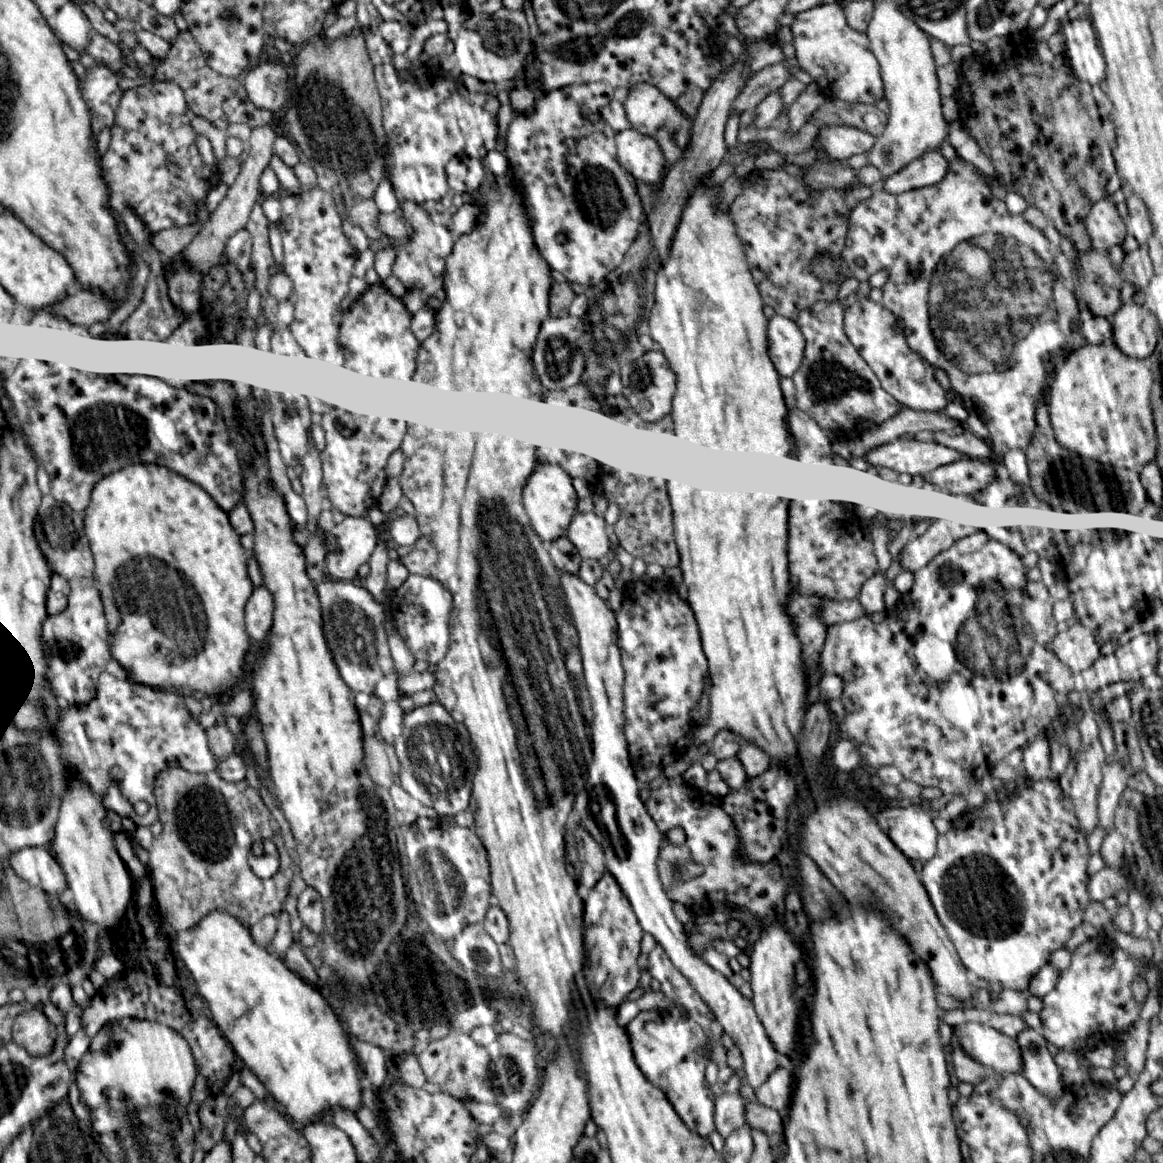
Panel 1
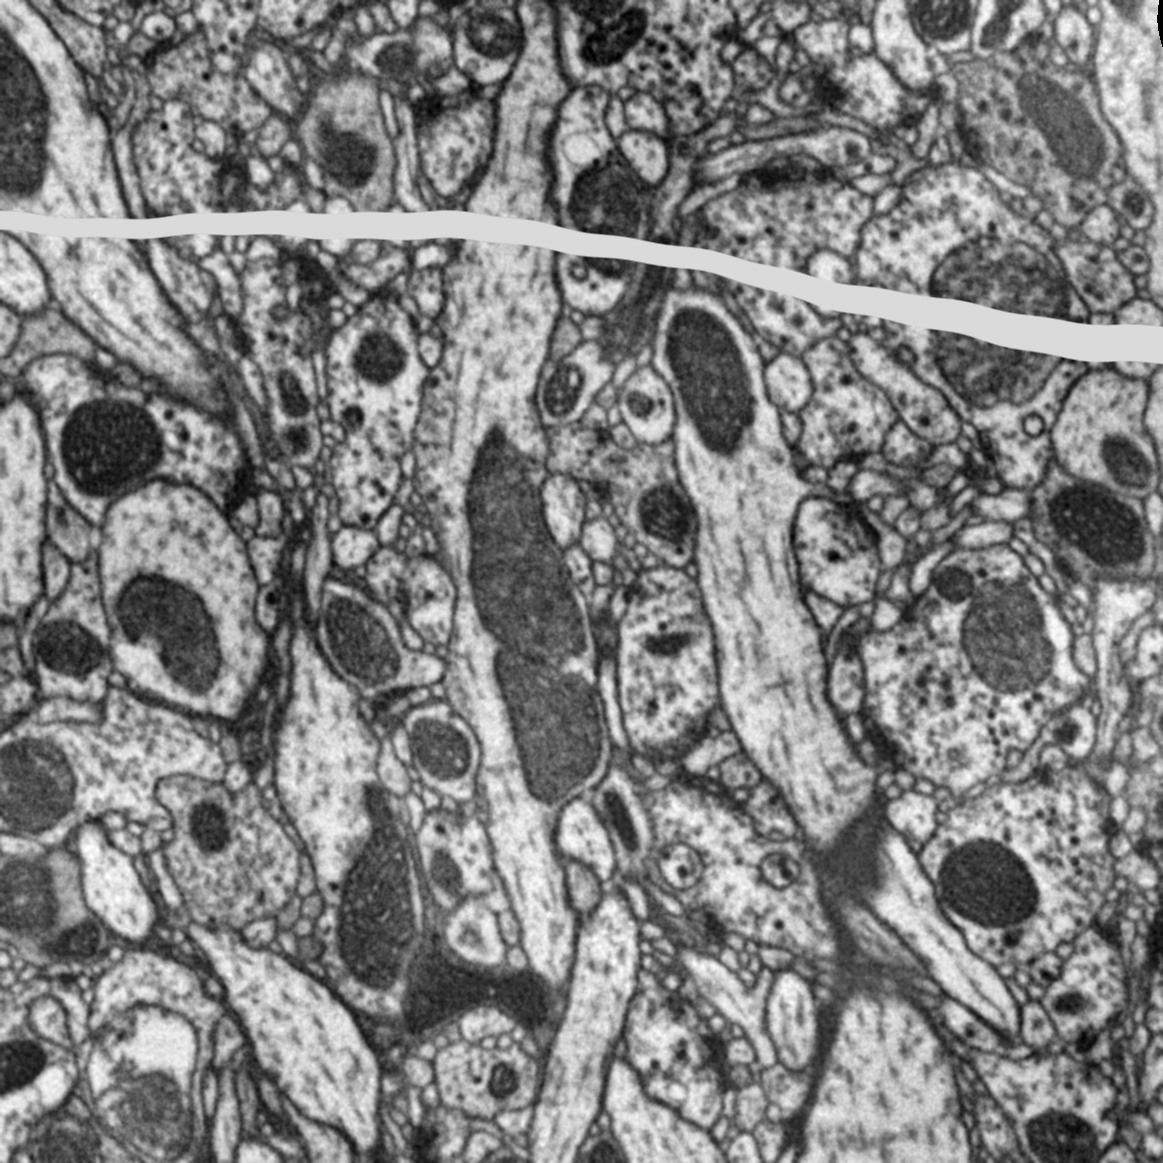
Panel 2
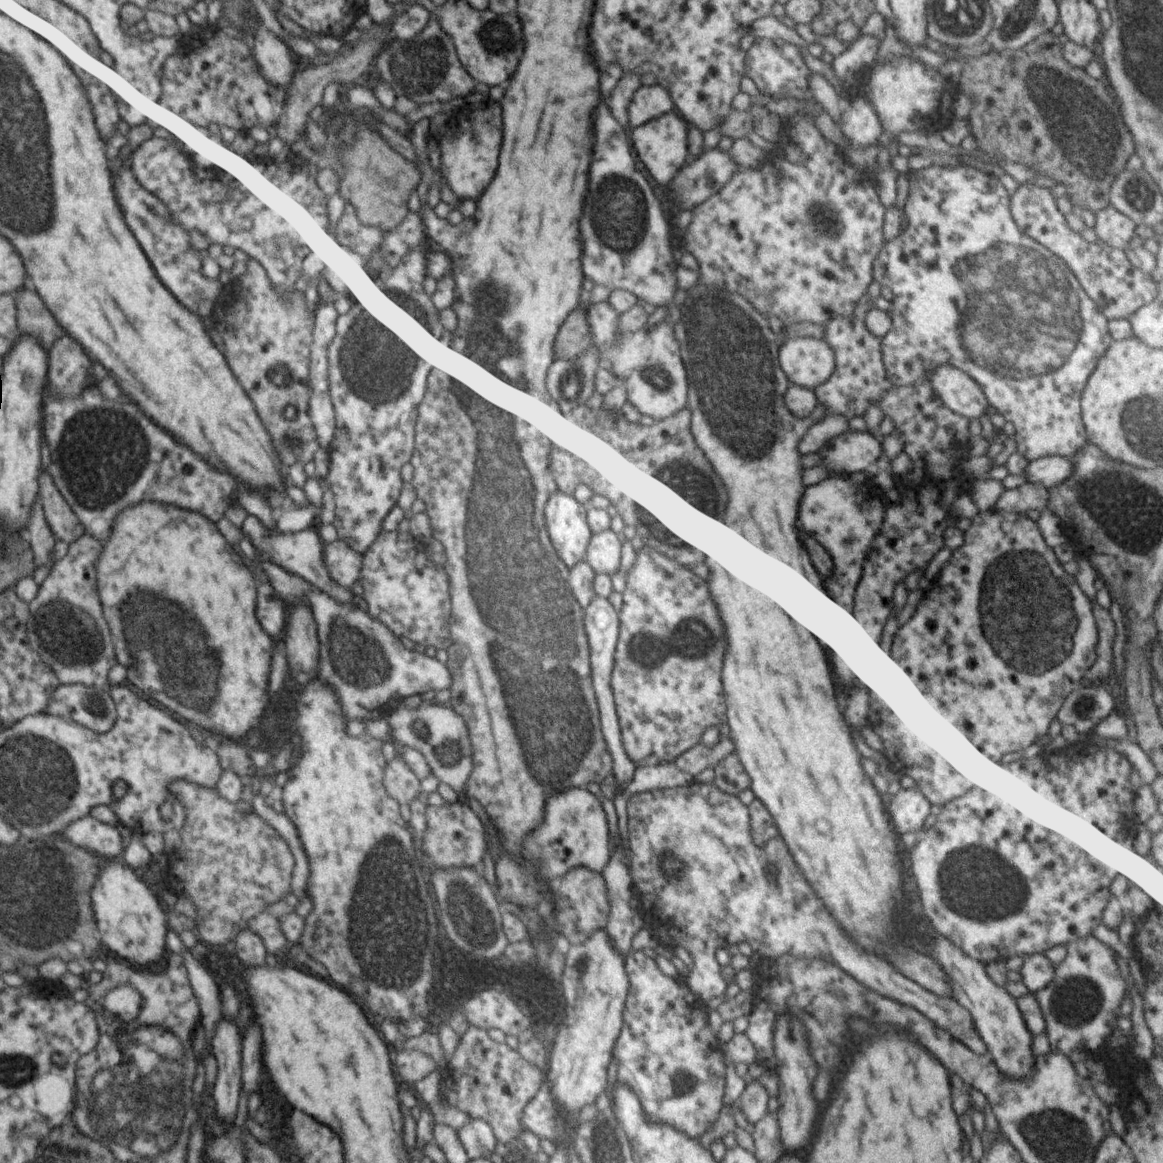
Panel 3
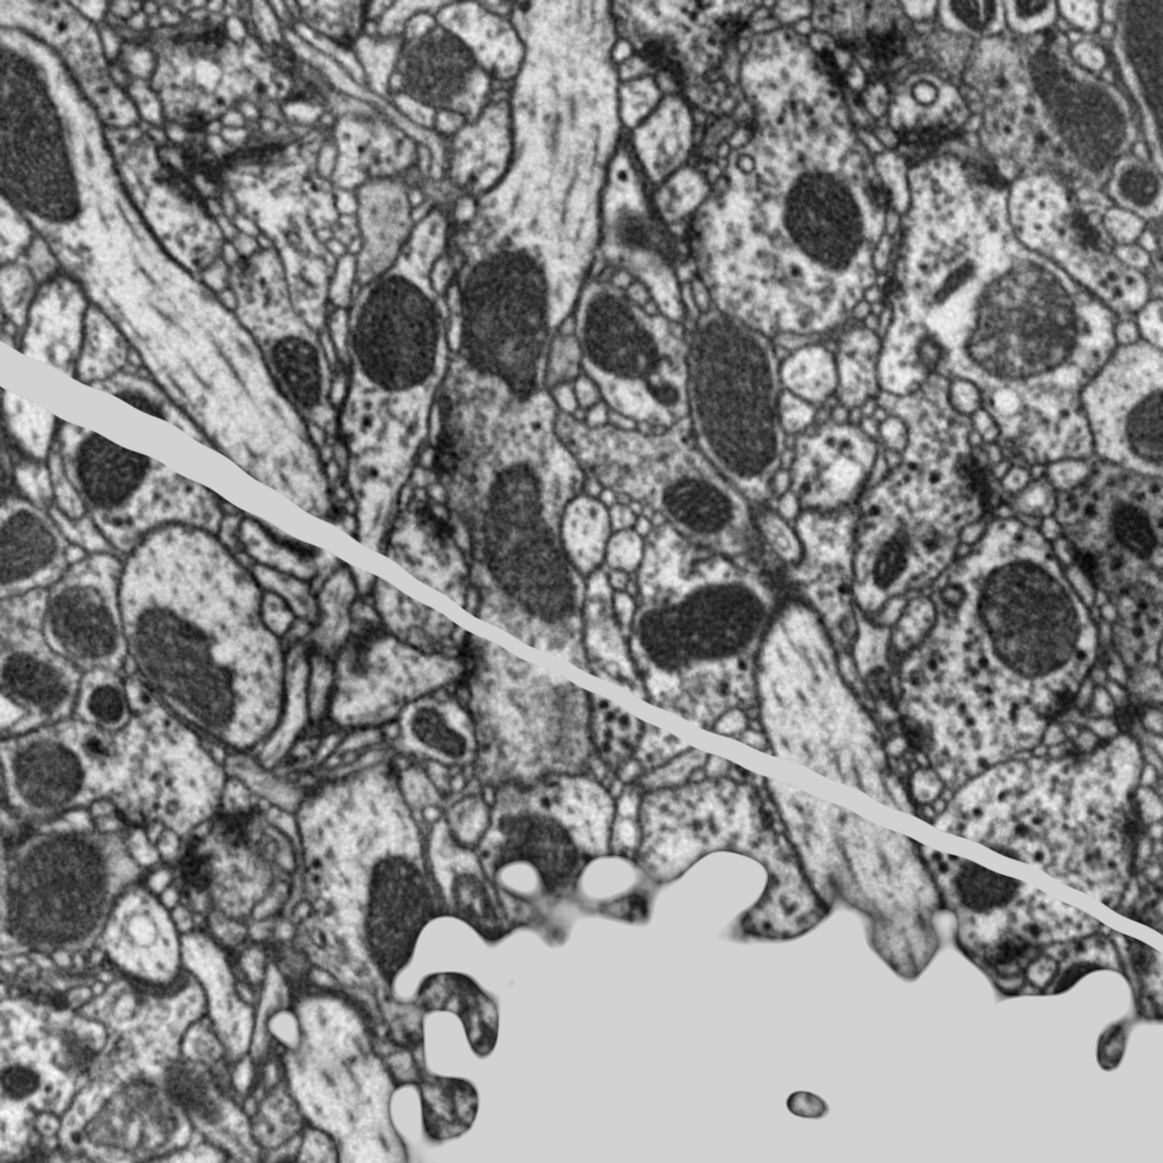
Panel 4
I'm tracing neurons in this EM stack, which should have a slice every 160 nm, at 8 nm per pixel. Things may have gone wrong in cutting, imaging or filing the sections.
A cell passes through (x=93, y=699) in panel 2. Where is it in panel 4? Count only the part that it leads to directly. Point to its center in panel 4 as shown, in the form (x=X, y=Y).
(x=85, y=623)

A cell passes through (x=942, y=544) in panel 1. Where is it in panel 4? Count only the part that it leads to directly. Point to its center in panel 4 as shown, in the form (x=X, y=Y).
(x=1039, y=498)

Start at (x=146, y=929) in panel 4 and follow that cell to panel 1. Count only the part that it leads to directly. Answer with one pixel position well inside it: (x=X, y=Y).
(x=103, y=890)

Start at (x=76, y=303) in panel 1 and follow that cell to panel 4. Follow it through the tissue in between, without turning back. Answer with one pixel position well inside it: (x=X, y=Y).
(x=42, y=262)

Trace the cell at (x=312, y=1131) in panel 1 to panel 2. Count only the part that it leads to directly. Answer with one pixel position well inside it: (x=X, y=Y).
(x=331, y=1156)

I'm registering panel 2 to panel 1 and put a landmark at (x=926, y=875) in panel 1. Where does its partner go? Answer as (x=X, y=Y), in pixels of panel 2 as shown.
(x=928, y=865)

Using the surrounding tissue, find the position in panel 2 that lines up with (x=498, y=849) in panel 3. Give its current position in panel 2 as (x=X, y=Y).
(x=502, y=853)

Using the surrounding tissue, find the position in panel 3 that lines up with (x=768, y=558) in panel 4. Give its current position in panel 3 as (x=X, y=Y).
(x=775, y=550)

